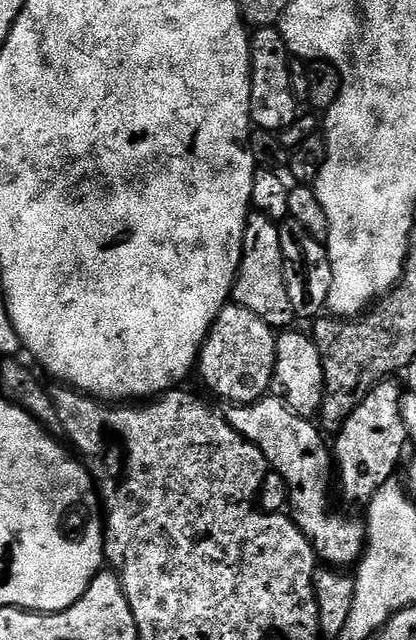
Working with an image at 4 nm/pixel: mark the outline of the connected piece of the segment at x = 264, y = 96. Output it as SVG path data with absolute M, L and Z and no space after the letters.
M277 25L260 26L250 34L250 121L259 130L280 132L299 116L300 104L292 92L291 57Z

